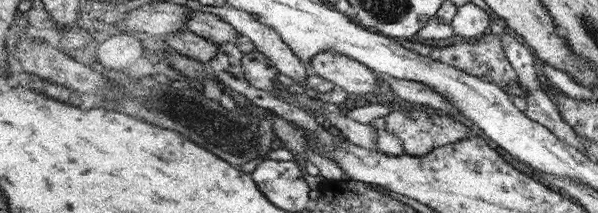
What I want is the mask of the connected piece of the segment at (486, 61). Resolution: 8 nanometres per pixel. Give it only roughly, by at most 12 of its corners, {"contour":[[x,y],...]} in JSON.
{"contour":[[502,38],[407,49],[487,82],[520,87]]}

